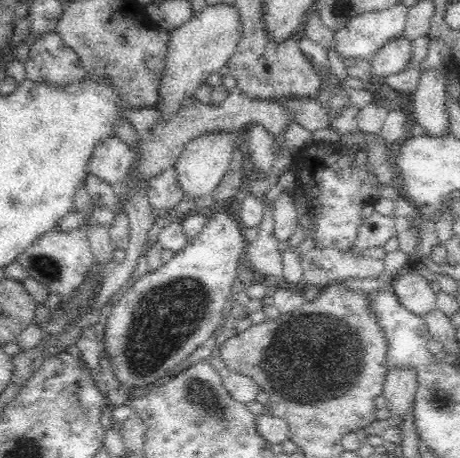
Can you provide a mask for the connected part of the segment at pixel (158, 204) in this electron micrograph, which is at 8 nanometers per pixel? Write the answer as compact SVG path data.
M173 167L154 175L147 185L148 197L153 209L159 213L174 209L185 199L178 186L176 172Z

